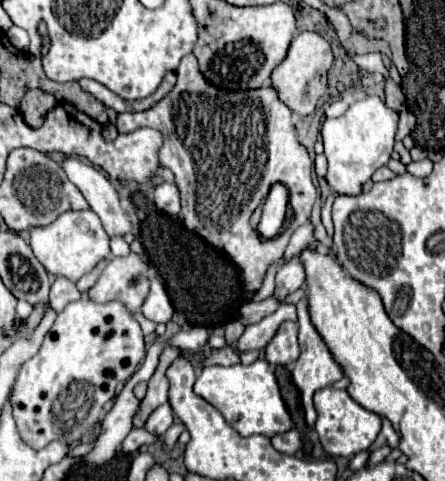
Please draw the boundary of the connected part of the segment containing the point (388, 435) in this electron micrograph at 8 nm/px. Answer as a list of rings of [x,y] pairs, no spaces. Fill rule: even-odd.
[[[382,419],[382,431],[380,431],[378,439],[370,445],[368,451],[372,453],[372,451],[376,451],[376,449],[380,449],[380,447],[384,447],[384,445],[388,445],[390,449],[396,449],[396,447],[398,447],[398,435],[396,435],[396,431],[392,429],[392,425],[390,425],[388,419]]]

